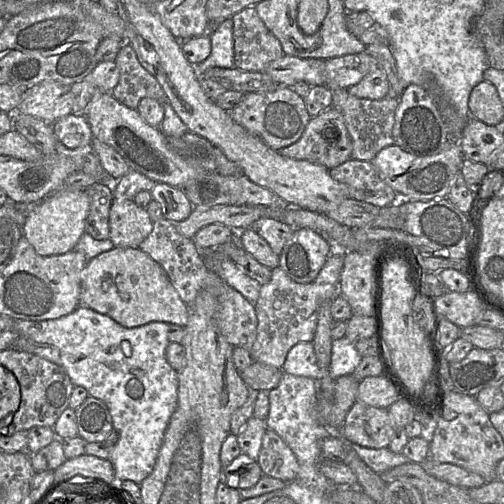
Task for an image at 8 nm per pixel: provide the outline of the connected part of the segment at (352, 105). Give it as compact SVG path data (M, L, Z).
M347 89L332 90L332 107L343 115L353 144L351 155L353 159L372 161L383 148L395 145L392 130L398 104L399 97L397 96L388 95L380 100L371 100L355 97Z

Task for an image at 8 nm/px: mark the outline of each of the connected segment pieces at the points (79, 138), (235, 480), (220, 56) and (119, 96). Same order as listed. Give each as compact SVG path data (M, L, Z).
M70 113L52 124L56 138L67 148L90 145L92 132L84 114Z
M241 453L231 464L221 468L219 482L231 488L245 489L253 487L261 477L258 462Z
M231 18L224 20L219 25L212 25L208 30L211 41L211 52L209 56L195 65L197 71L204 71L212 67L232 68L234 67L234 41L233 21Z
M126 42L123 44L115 57L114 62L119 70L120 78L119 82L110 93L119 102L133 109L137 109L140 100L146 97L155 99L164 107L165 104L169 103L163 88L157 79L141 65L137 58L136 52L130 44Z

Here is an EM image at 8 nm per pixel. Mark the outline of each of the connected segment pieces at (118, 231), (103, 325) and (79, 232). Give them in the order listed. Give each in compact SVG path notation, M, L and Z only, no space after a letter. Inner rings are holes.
M114 198L110 207L110 239L117 247L139 248L153 230L153 221L134 199Z
M79 305L73 312L58 319L41 321L13 319L15 342L13 347L10 348L15 348L24 352L35 354L61 366L69 375L74 386L84 387L87 390L89 396L103 401L108 407L110 416L112 418L114 430L119 434L119 439L114 445L112 453L109 456L109 460L114 466L117 481L131 480L136 484L140 485L142 481L150 475L157 461L166 428L169 424L173 412L177 407L178 371L174 370L170 366L165 356L166 347L170 343L168 339L168 326L169 324L166 322L154 321L142 326L126 328L114 321L109 316L101 314L85 305Z
M85 190L53 192L26 214L23 225L24 236L39 255L52 256L70 252L85 233L89 208L90 199Z

